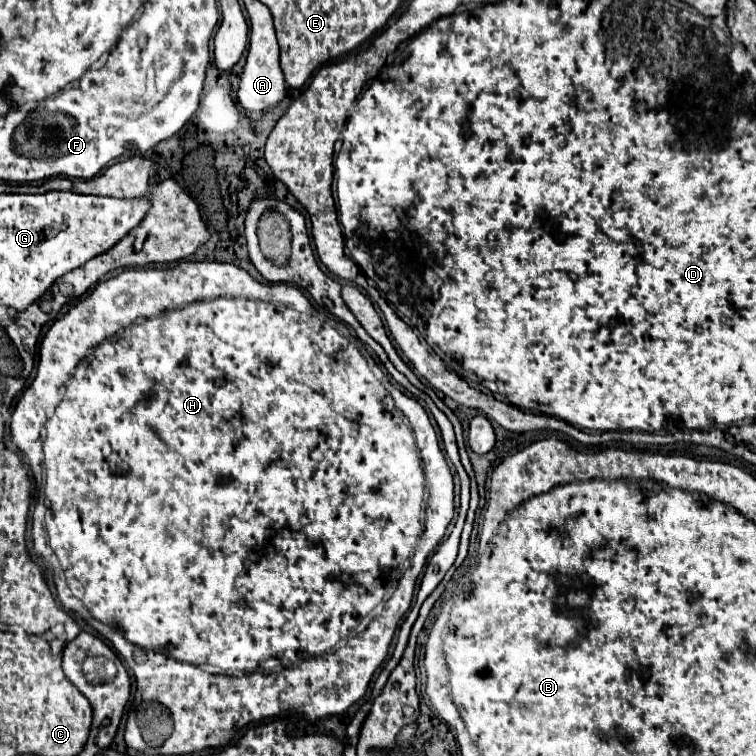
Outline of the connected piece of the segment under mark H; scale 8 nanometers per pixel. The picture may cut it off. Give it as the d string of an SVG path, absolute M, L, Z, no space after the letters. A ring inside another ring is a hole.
M182 260L172 269L128 269L118 277L100 283L86 299L76 303L64 317L54 321L40 343L36 379L28 389L24 389L12 413L10 427L16 449L26 457L34 471L42 469L46 473L45 519L38 528L32 525L32 542L35 554L52 566L48 569L56 576L60 603L64 609L82 615L82 619L100 635L104 635L116 651L126 647L124 639L130 643L130 647L134 647L130 651L118 653L136 677L136 693L128 711L124 739L128 747L140 753L186 755L208 747L224 747L234 733L248 723L280 717L290 711L302 713L306 721L344 713L366 693L374 671L386 659L398 621L410 609L416 579L430 553L446 535L446 527L454 517L452 473L438 447L436 431L428 413L416 399L404 395L390 382L362 342L358 340L352 343L338 331L336 325L340 323L336 323L336 319L330 319L322 311L310 315L314 307L300 289L290 285L258 283L244 269L232 263L216 261ZM43 529L46 535L41 535ZM208 671L234 673L238 677L212 675Z

